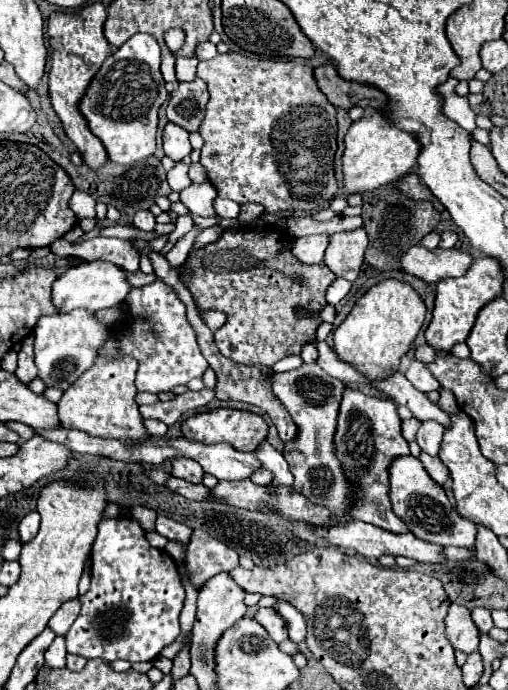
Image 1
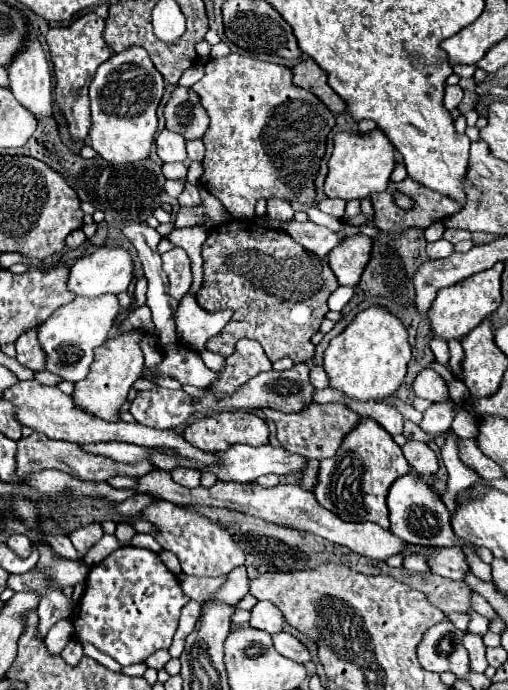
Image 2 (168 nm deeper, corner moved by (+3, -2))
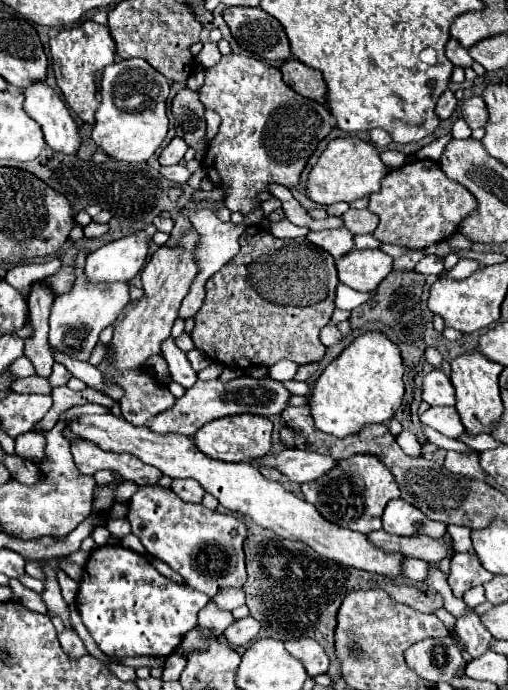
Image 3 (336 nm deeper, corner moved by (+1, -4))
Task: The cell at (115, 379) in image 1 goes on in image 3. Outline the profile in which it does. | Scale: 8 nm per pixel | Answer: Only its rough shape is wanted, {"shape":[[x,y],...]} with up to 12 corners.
{"shape":[[199,235],[159,247],[145,295],[113,323],[113,365],[161,353],[195,273]]}

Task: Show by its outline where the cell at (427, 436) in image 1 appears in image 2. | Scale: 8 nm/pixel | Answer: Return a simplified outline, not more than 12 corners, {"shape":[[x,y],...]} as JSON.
{"shape":[[433,403],[419,423],[437,437],[451,429],[453,403]]}

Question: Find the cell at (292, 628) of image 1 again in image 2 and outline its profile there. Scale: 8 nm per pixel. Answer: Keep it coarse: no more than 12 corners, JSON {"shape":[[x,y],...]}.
{"shape":[[257,601],[249,625],[267,633],[285,627],[273,603]]}

